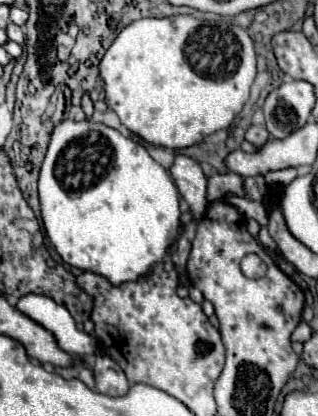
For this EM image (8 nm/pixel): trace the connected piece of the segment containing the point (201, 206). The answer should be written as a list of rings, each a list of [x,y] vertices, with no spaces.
[[[175,155],[175,161],[169,167],[169,173],[179,193],[185,197],[187,205],[191,207],[193,217],[201,219],[205,213],[205,201],[207,201],[207,177],[203,175],[199,163],[187,155]]]

